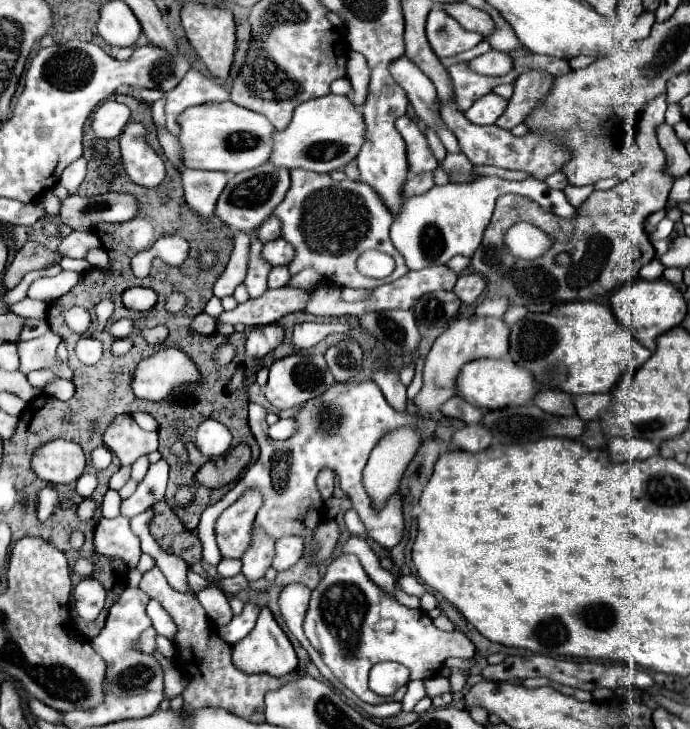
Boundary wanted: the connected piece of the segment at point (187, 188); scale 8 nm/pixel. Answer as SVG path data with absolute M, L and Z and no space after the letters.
M184 169L182 171L182 185L184 185L184 197L186 203L200 215L200 217L212 217L216 199L220 197L220 191L226 187L228 175L220 171L194 171Z

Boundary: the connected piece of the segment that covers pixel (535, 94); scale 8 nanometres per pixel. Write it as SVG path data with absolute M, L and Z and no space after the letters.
M526 71L524 75L520 75L514 83L514 95L508 101L506 111L498 117L496 125L500 129L512 129L518 123L522 123L528 115L528 111L532 111L542 99L544 95L550 91L552 79L546 71Z

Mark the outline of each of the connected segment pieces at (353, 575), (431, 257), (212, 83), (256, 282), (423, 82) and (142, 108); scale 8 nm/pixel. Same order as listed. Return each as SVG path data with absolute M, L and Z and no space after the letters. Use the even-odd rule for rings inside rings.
M340 555L330 561L318 587L312 591L306 613L306 635L312 639L312 623L320 641L320 653L332 673L364 703L402 701L406 685L390 697L374 695L368 687L368 671L380 661L398 661L410 669L410 679L434 677L448 657L474 657L472 641L460 631L440 631L434 627L428 613L410 609L388 597L364 571L356 555Z
M480 177L474 183L462 185L434 185L428 193L416 195L402 203L398 219L390 227L390 239L394 247L404 255L408 269L424 269L430 265L444 265L454 255L472 257L482 241L484 225L490 223L496 199L504 193L522 193L524 197L536 201L544 209L556 213L558 217L574 217L576 209L568 203L562 191L550 189L544 181L524 179L524 181L504 181L498 177Z
M190 69L184 79L166 93L166 127L170 133L178 137L178 127L174 127L174 121L180 111L212 103L212 101L226 101L230 93L222 87L222 83L216 77L206 77L196 69Z
M252 231L252 245L250 245L250 265L248 265L248 275L246 275L246 289L250 293L250 297L260 297L264 291L266 291L266 279L268 279L268 271L272 267L268 267L268 263L264 263L260 259L260 243L256 237L254 237L254 231Z
M398 57L390 63L390 73L396 79L396 83L406 91L410 105L414 107L414 113L428 125L434 125L438 131L440 141L448 149L448 153L460 153L458 139L448 131L440 119L438 113L432 111L434 99L436 99L436 89L432 81L424 75L424 71L412 63L408 57Z
M114 95L114 99L130 107L130 111L132 111L130 121L140 121L140 123L146 125L146 129L148 129L148 135L146 135L146 137L148 137L148 141L150 141L152 147L154 147L154 143L158 143L158 139L156 139L156 133L152 135L154 123L152 123L152 115L150 115L150 105L144 103L144 101L138 101L138 99L134 99L134 97L128 97L128 95Z

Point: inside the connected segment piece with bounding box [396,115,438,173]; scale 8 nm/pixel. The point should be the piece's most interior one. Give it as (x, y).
(420, 158)

